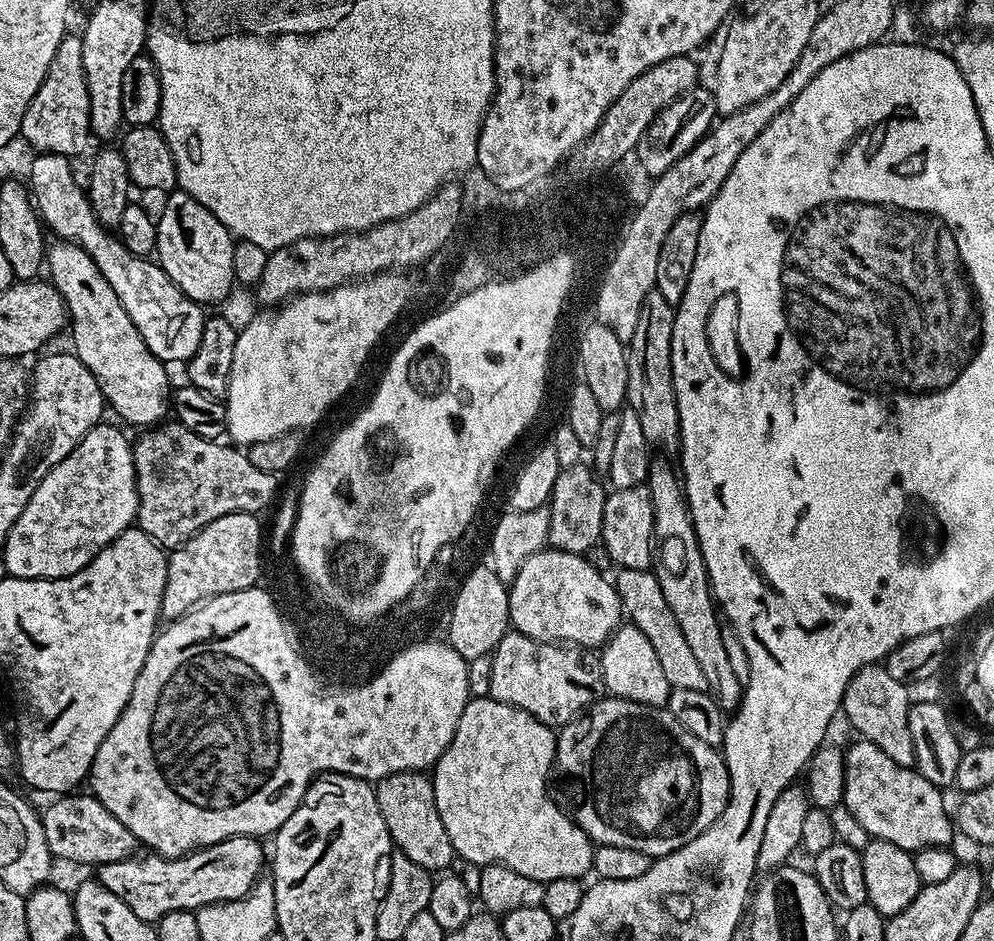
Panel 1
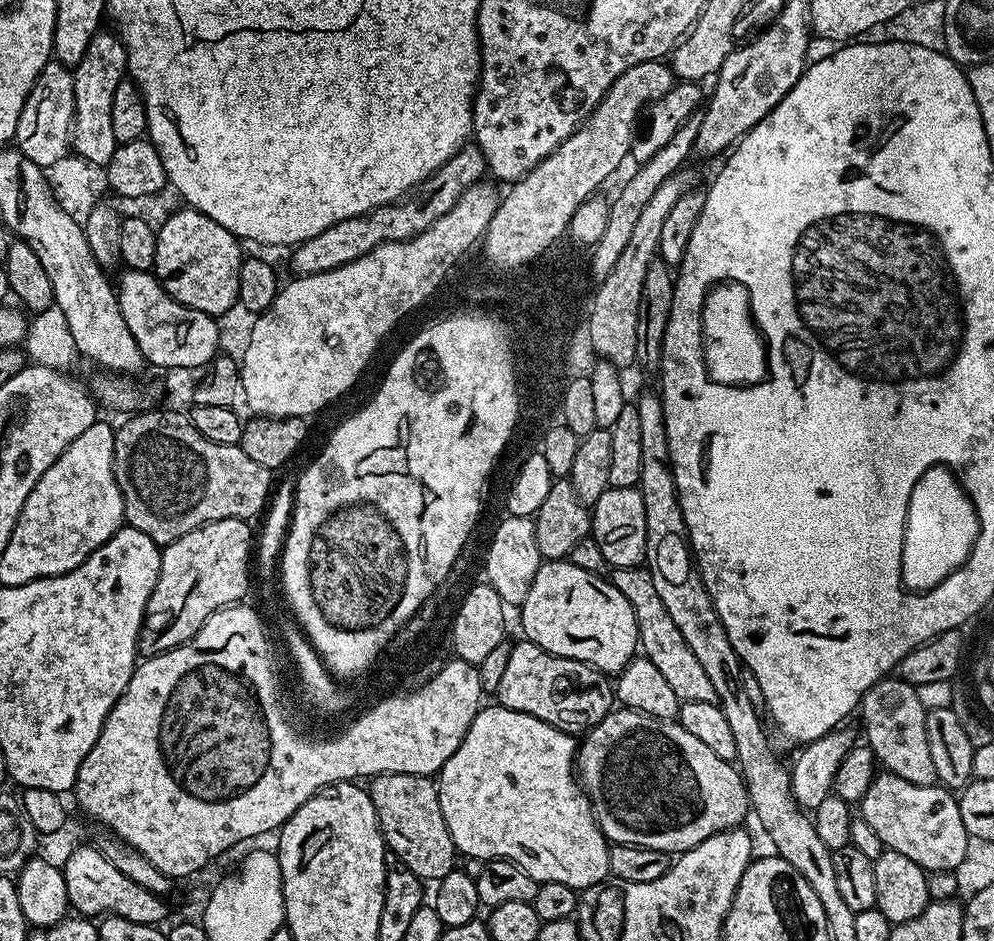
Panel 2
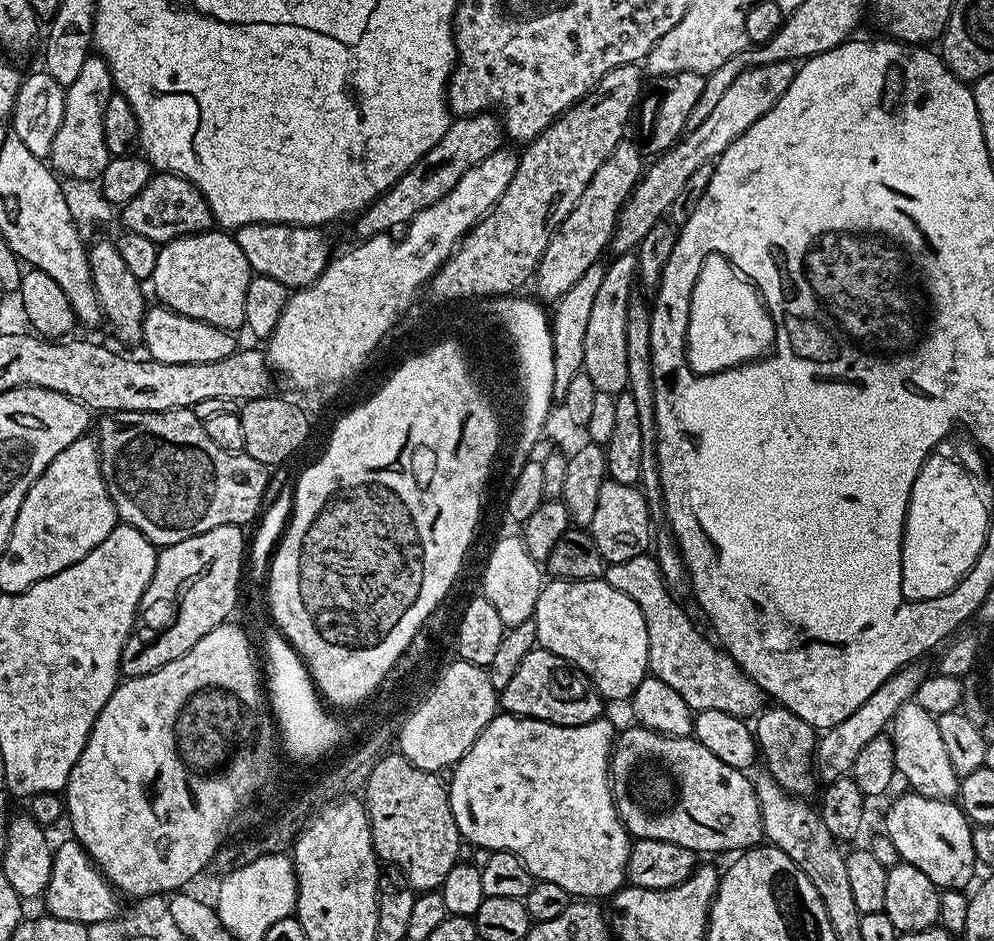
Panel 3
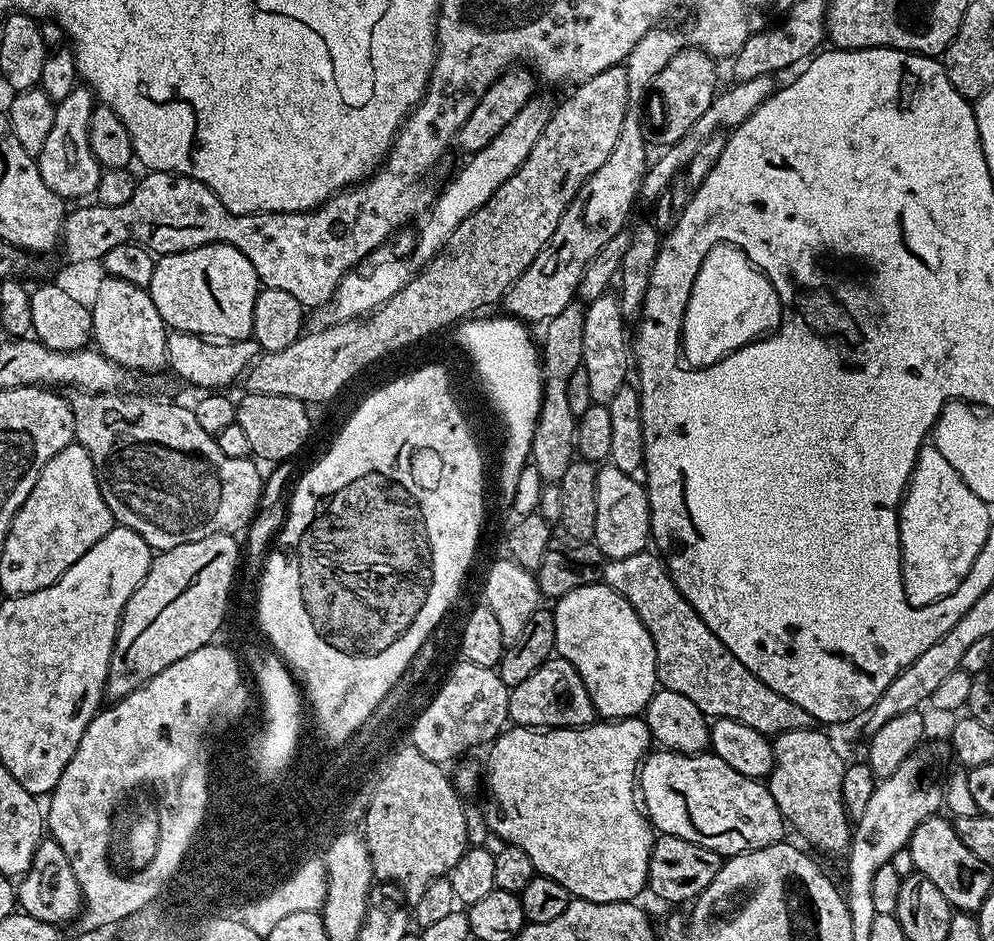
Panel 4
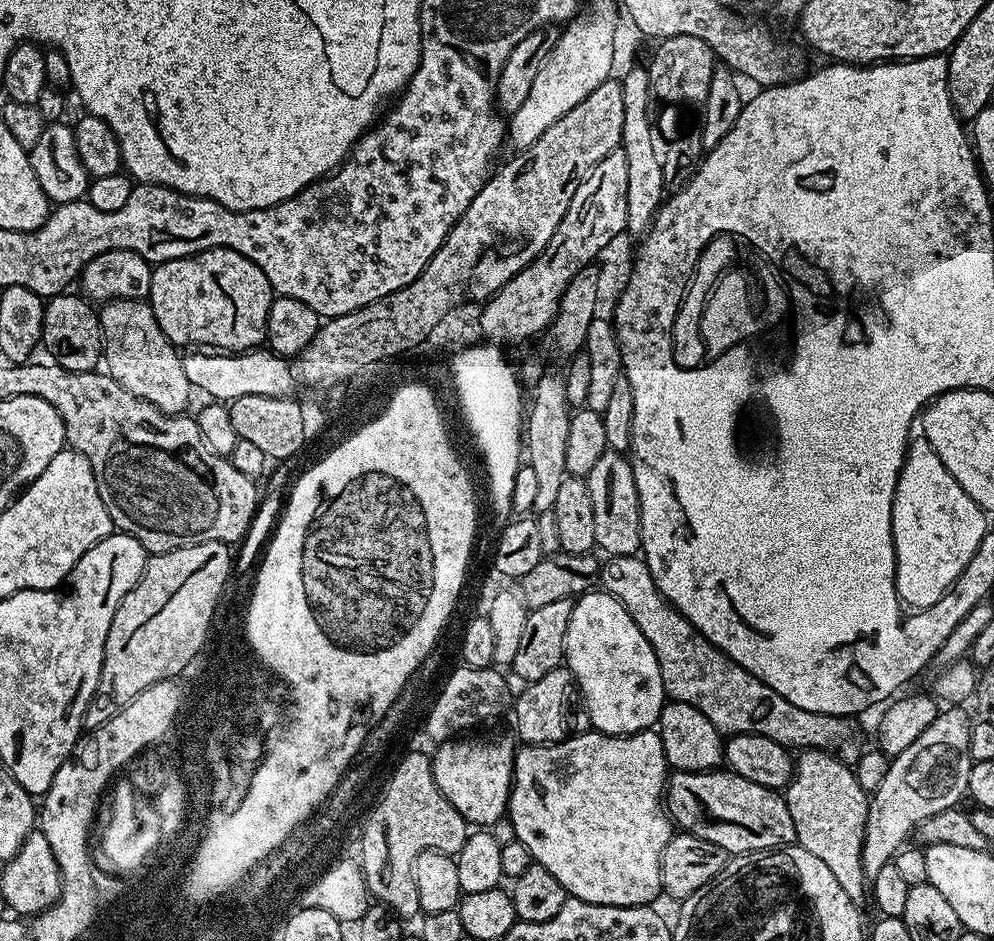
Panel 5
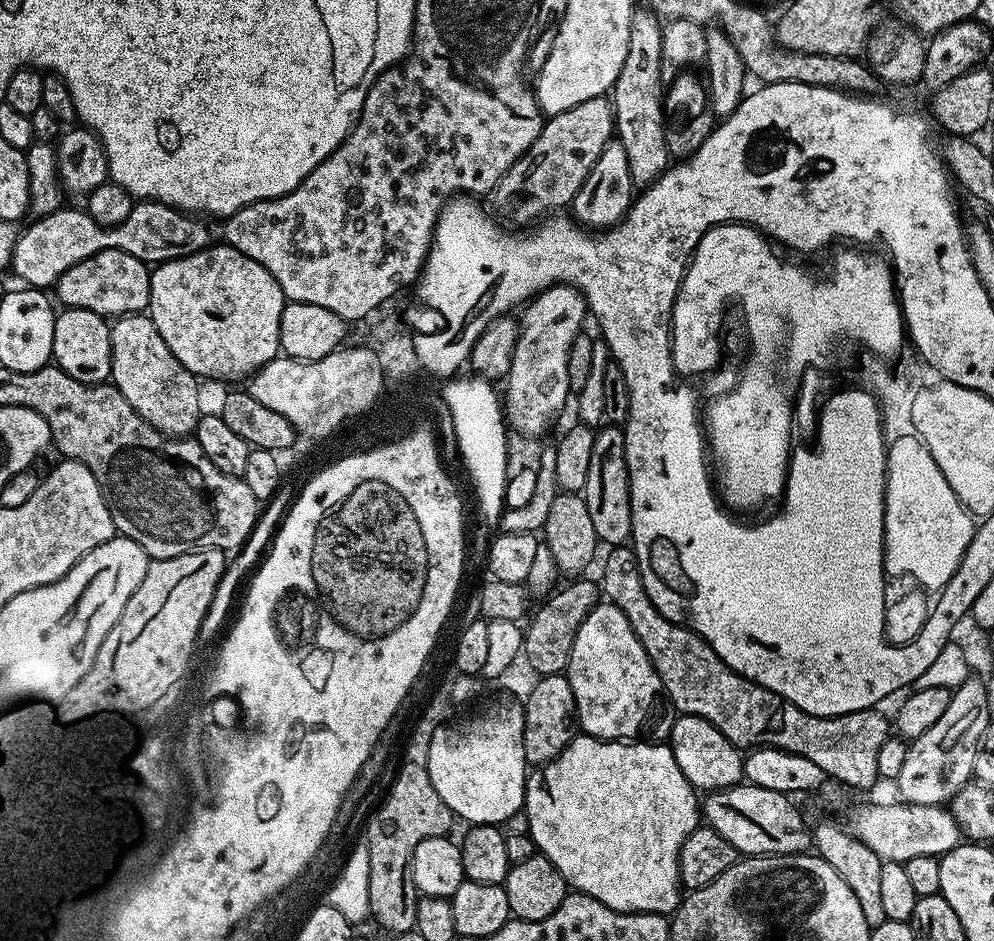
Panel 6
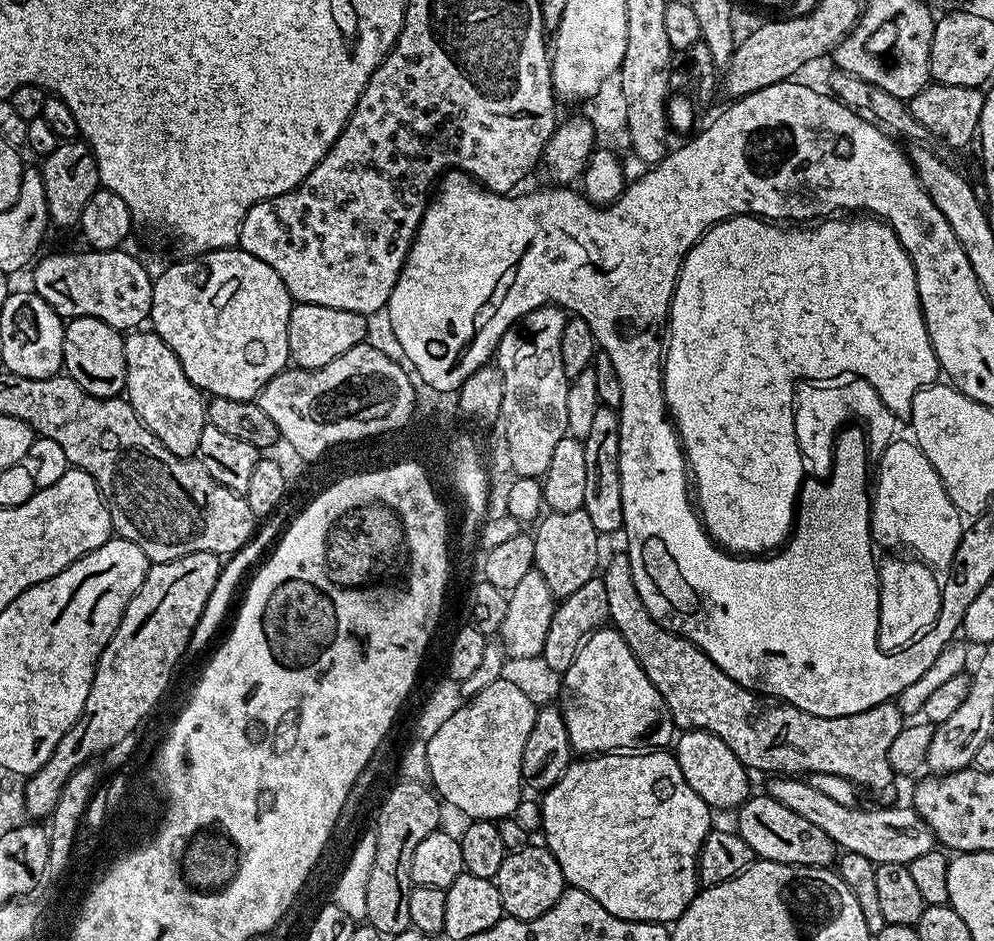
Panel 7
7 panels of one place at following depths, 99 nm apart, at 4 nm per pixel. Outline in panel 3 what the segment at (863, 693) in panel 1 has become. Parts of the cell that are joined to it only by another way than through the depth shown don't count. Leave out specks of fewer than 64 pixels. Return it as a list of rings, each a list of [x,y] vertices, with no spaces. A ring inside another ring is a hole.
[[[914,702],[904,704],[892,718],[890,735],[896,771],[899,779],[908,783],[907,787],[911,791],[939,800],[952,800],[959,793],[962,778],[954,770],[950,754],[946,754],[946,746],[942,742],[935,716],[931,716]]]

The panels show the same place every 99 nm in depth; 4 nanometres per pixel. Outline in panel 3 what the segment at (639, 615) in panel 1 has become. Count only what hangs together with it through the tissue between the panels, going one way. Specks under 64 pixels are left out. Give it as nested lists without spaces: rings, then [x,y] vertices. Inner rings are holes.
[[[645,554],[635,563],[627,560],[608,564],[602,578],[610,586],[614,586],[614,590],[622,590],[626,598],[634,598],[634,602],[638,602],[638,610],[642,610],[642,618],[646,618],[649,673],[666,682],[666,686],[678,690],[678,694],[682,694],[682,698],[686,698],[686,702],[692,707],[693,713],[722,710],[726,714],[747,720],[760,714],[766,702],[765,693],[740,670],[727,652],[717,647],[711,639],[708,641],[696,629],[695,622],[676,601],[679,599],[666,586],[655,555]]]

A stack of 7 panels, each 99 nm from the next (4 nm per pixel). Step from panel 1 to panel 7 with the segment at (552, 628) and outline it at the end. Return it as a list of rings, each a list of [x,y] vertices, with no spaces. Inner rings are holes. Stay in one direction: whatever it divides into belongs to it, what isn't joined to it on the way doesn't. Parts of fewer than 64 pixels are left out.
[[[611,626],[598,628],[578,650],[574,662],[562,674],[558,707],[566,722],[566,734],[570,734],[570,746],[573,753],[581,757],[599,756],[609,752],[625,750],[664,750],[673,743],[674,725],[672,715],[654,682],[646,678],[646,670],[634,658],[630,646],[626,646],[626,638]]]

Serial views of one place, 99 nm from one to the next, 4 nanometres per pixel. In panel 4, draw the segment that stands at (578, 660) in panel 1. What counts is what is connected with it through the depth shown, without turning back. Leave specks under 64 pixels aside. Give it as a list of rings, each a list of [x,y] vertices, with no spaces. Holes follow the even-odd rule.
[[[549,658],[526,682],[508,693],[508,718],[522,728],[585,728],[597,719],[596,707],[569,660]]]

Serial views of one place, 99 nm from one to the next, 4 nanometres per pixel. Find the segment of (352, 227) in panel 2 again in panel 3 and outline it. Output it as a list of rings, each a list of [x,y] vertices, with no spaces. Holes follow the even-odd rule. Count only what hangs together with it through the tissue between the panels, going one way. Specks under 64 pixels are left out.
[[[485,110],[453,119],[446,134],[438,138],[429,152],[425,152],[423,158],[409,172],[402,174],[402,178],[398,178],[398,182],[394,182],[383,196],[373,200],[355,217],[357,237],[388,234],[393,231],[391,228],[396,228],[399,224],[400,227],[407,225],[422,210],[434,206],[434,202],[442,202],[442,198],[446,198],[446,194],[450,194],[450,190],[458,186],[458,178],[462,178],[462,174],[470,170],[470,166],[478,166],[482,158],[490,158],[490,154],[505,147],[506,133],[501,117],[492,115],[496,114]]]

